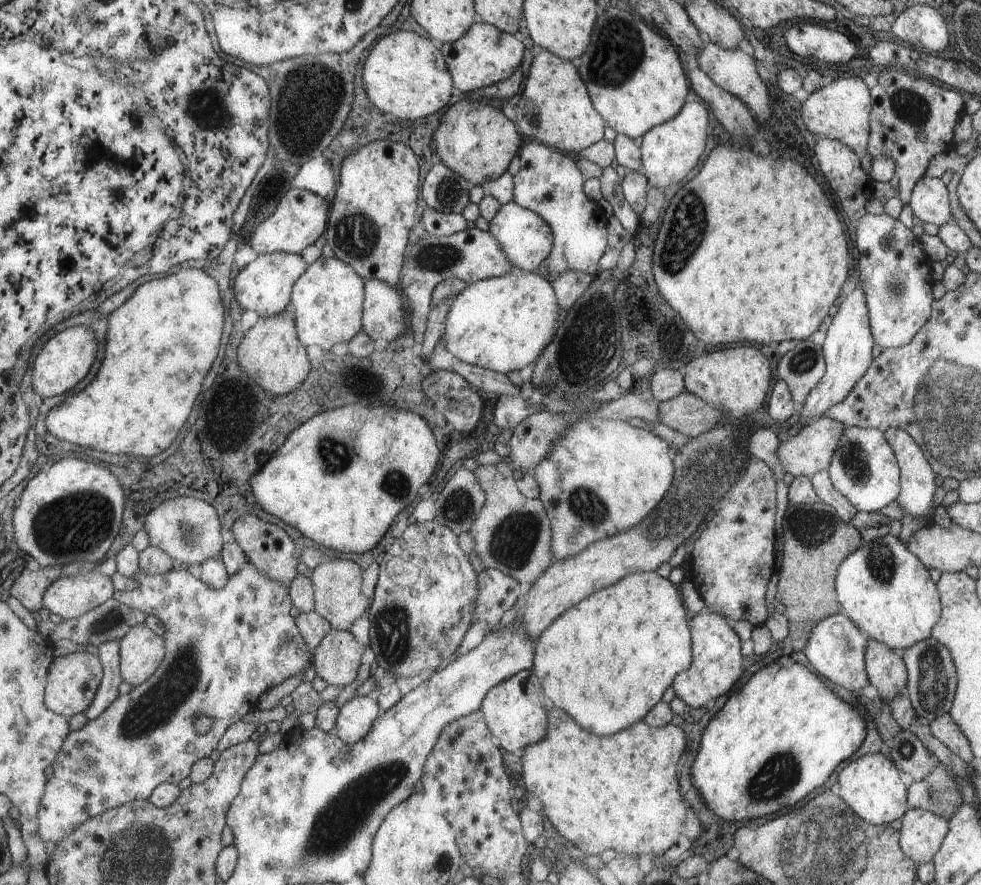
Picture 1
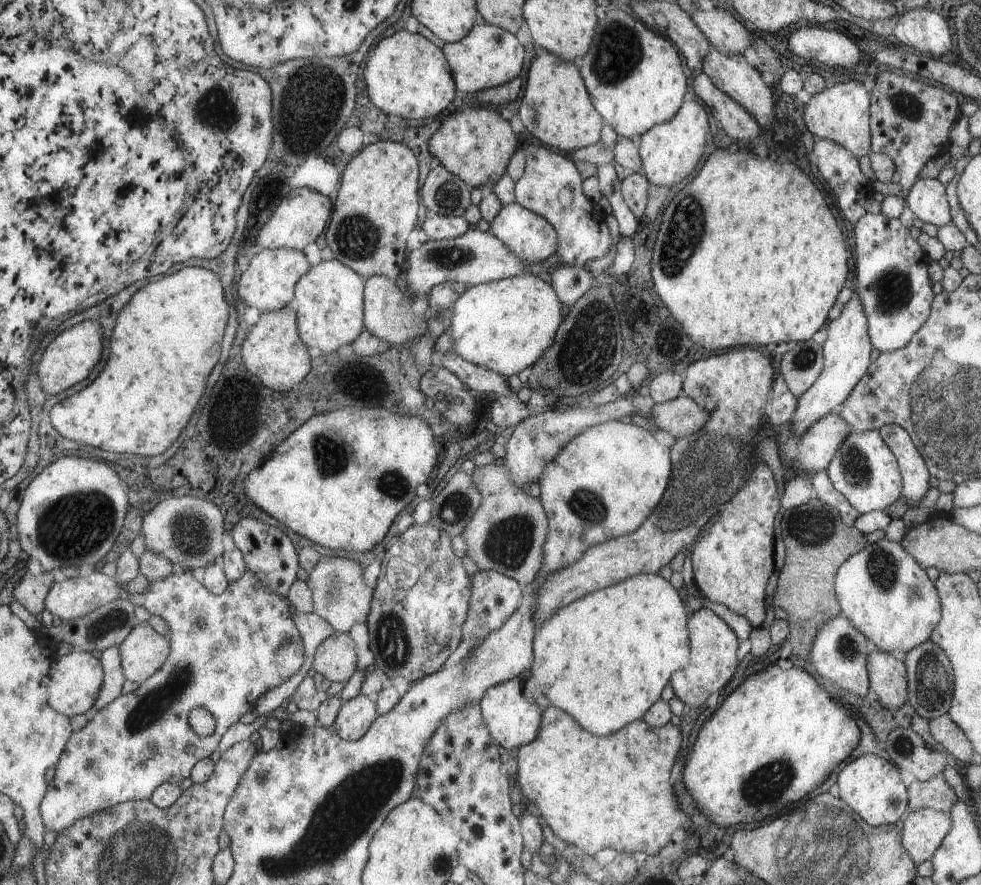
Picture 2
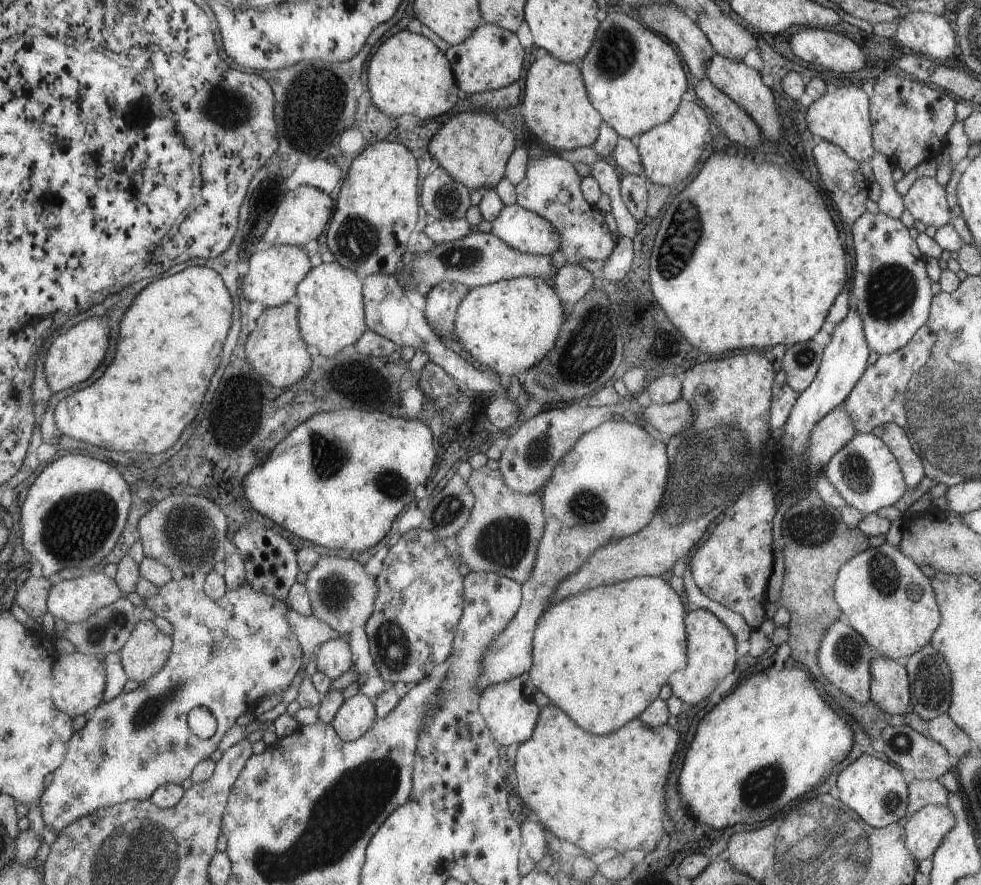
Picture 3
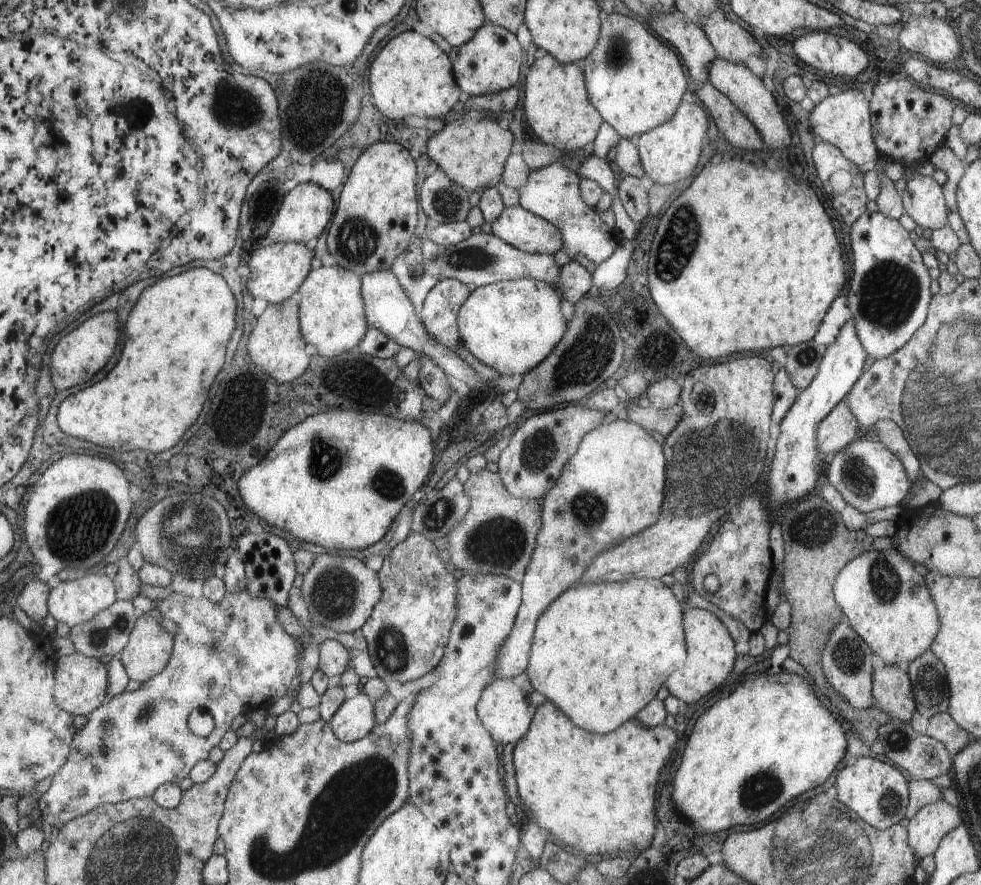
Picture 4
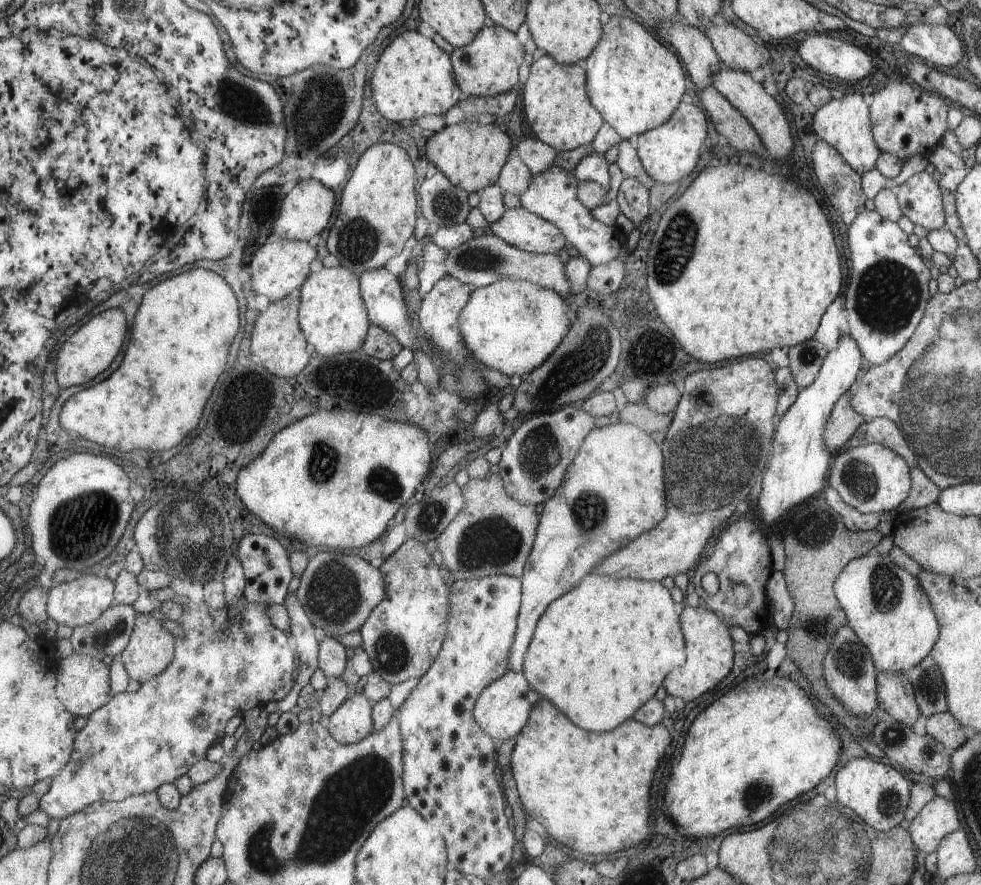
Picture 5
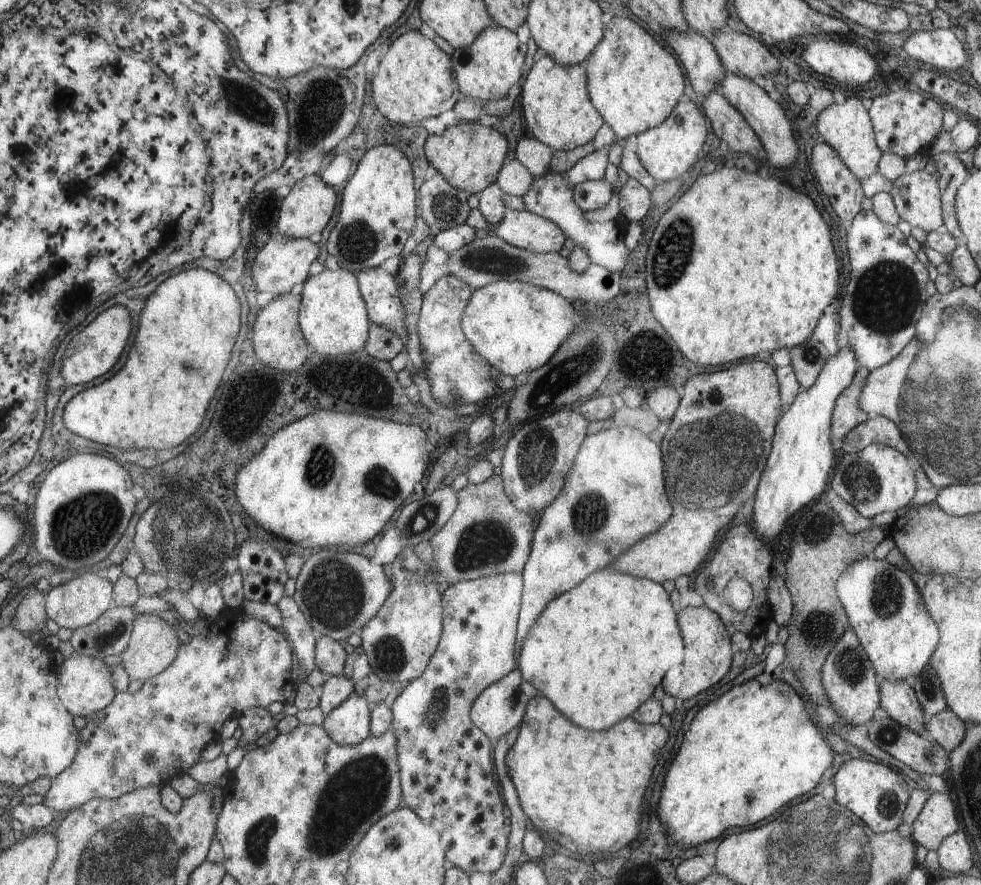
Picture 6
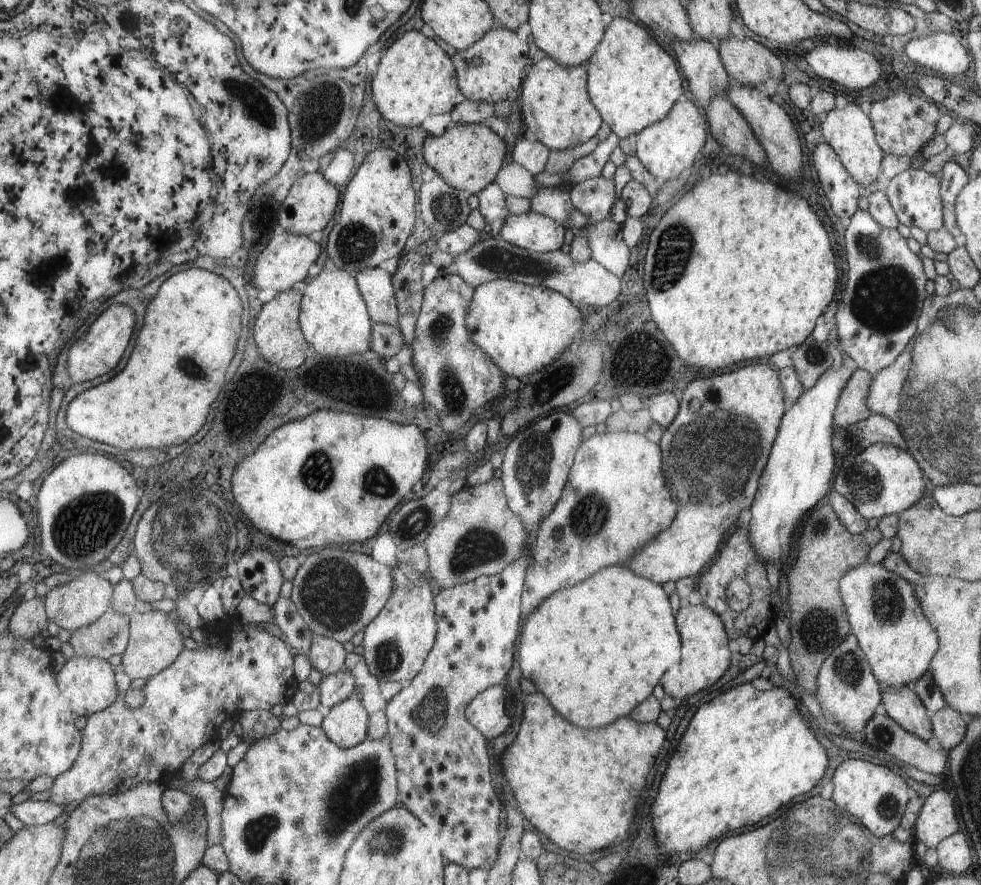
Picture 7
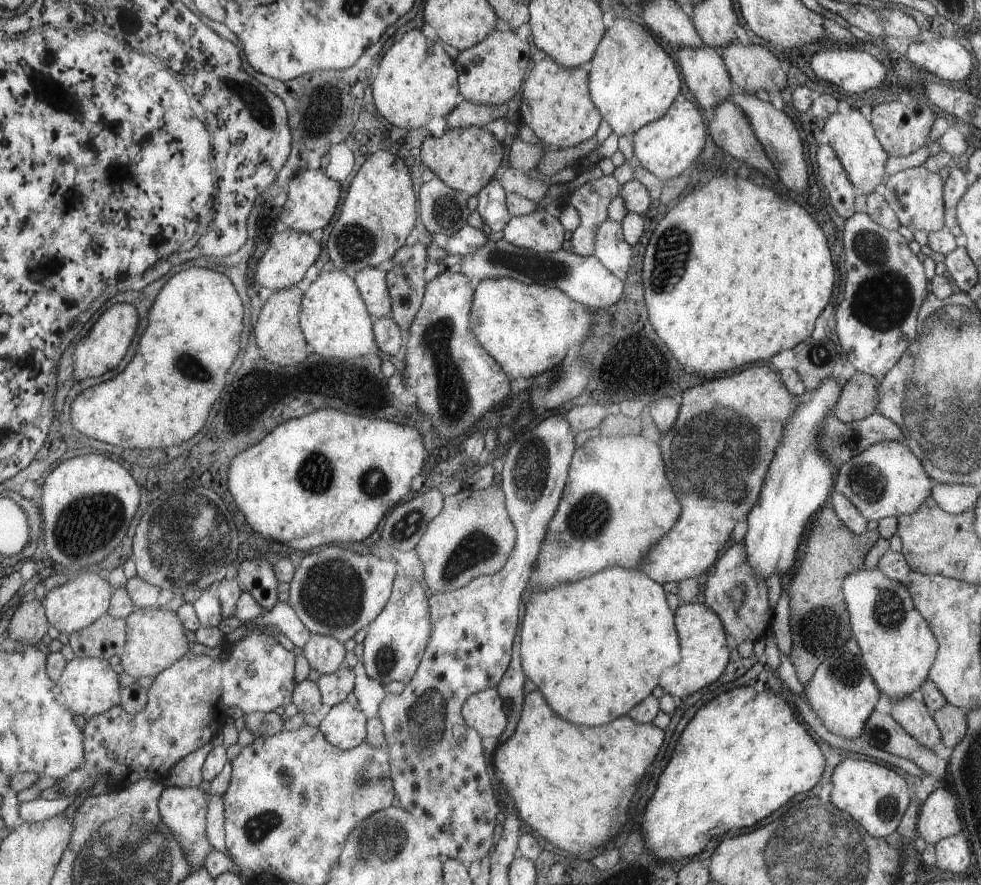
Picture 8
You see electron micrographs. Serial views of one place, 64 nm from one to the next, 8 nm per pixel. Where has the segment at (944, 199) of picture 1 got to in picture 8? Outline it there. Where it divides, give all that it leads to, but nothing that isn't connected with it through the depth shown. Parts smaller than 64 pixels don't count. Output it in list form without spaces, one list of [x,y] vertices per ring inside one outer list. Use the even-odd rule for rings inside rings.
[[[922,165],[901,170],[889,178],[884,186],[883,197],[894,209],[902,226],[907,226],[912,231],[924,230],[927,233],[939,231],[944,226],[945,200],[942,200],[942,186],[945,184],[938,173],[932,173]]]

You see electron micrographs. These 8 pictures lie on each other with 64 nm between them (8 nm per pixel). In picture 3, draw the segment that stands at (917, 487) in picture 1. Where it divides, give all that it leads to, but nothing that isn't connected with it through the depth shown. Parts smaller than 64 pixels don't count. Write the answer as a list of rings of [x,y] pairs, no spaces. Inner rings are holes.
[[[888,423],[877,426],[872,433],[882,439],[882,442],[885,442],[886,446],[893,451],[904,471],[908,488],[915,489],[926,475],[925,465],[921,454],[913,446],[908,432],[899,423]]]

